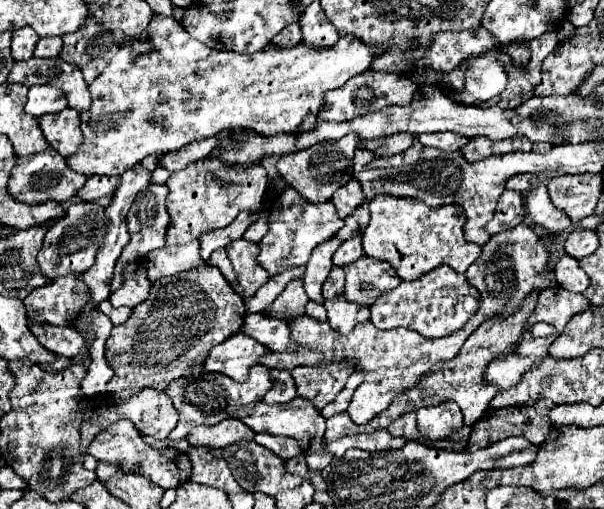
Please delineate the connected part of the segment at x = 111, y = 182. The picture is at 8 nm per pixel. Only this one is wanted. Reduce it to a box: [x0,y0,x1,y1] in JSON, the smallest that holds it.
[78,175,118,201]

